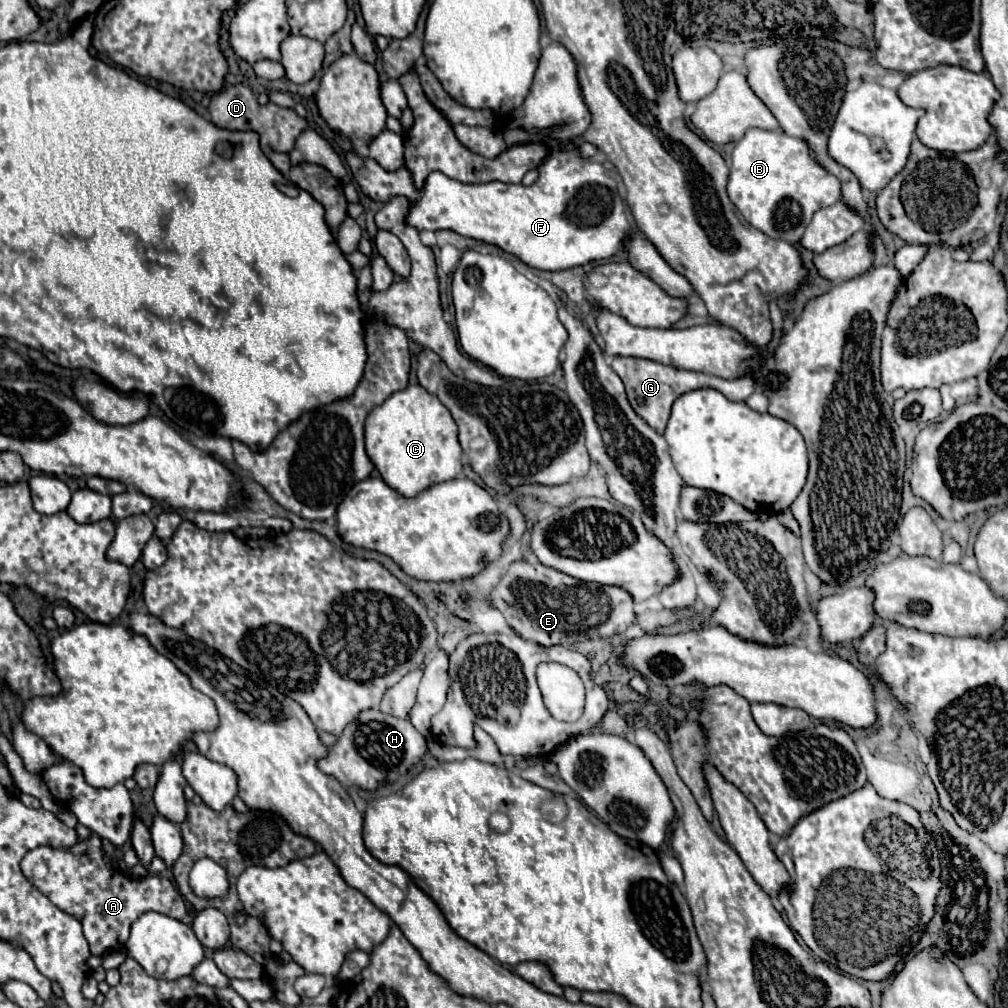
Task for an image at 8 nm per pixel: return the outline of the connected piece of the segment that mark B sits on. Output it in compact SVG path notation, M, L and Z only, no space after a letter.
M749 129L741 141L735 143L731 159L731 177L727 183L727 195L731 203L741 211L741 215L759 231L773 239L783 239L787 243L799 243L807 225L813 219L813 213L821 207L829 207L841 199L841 183L835 175L825 171L811 155L803 139L791 137L785 131L765 131Z

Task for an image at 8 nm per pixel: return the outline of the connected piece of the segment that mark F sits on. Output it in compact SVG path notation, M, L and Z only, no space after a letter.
M579 151L551 153L541 163L539 179L529 187L499 181L465 185L435 171L429 175L423 189L417 191L405 167L393 173L385 171L375 161L373 167L367 167L367 159L363 161L357 153L349 153L347 163L361 191L373 201L385 203L395 195L405 195L413 203L407 217L409 225L429 231L451 229L459 235L497 245L535 269L563 271L589 261L603 261L623 251L623 239L631 237L631 225L619 197L617 181L607 175L603 163L585 159Z

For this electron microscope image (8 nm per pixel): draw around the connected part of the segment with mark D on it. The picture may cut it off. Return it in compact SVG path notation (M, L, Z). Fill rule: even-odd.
M243 83L225 87L219 93L215 93L211 97L207 111L209 111L211 121L217 127L233 129L233 131L257 131L261 135L261 147L273 149L279 153L289 153L295 147L295 139L299 137L299 133L307 129L307 121L301 119L293 109L283 109L283 107L277 107L275 103L259 105L251 87Z

